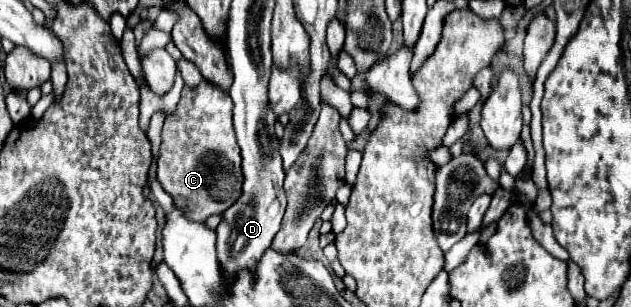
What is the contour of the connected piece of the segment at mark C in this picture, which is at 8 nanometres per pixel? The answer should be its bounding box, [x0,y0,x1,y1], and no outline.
[157,82,241,222]

